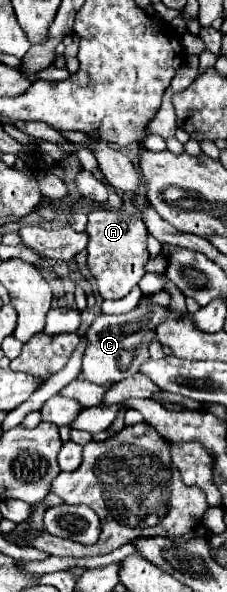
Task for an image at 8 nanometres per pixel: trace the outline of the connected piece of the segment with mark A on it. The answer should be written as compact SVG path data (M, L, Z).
M92 208L88 212L88 268L96 280L98 292L104 300L124 298L146 274L146 260L150 258L146 248L146 224L142 218L128 214L126 210Z

